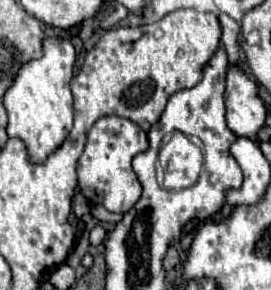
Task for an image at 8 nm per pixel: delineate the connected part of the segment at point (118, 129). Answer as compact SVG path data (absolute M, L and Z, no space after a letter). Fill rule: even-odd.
M100 117L88 133L86 149L78 161L78 185L90 203L100 203L108 211L126 213L142 195L142 185L132 169L132 159L148 149L148 135L124 117Z

